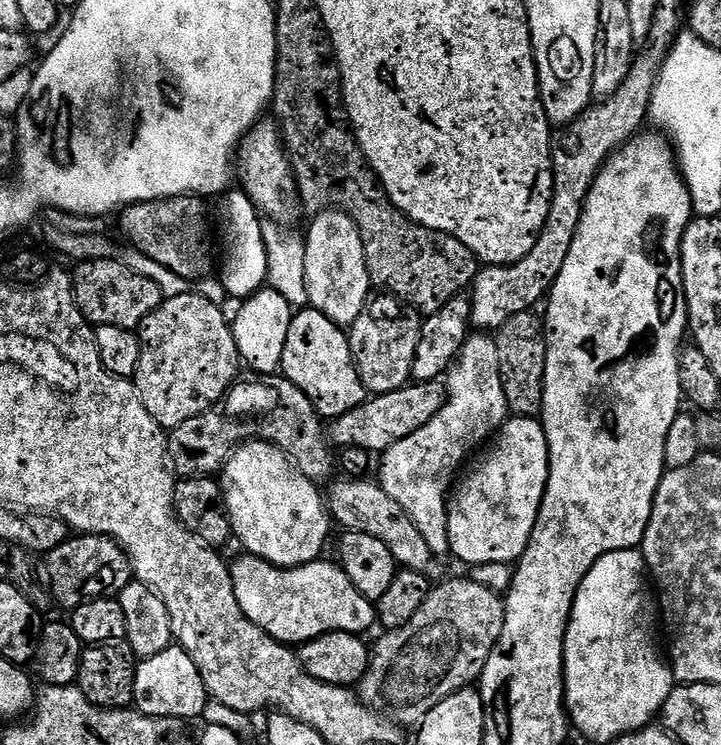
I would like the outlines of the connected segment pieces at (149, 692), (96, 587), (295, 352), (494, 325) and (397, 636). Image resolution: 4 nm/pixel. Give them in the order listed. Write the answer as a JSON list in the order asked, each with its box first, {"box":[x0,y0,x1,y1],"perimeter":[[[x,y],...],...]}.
[{"box":[132,646,210,722],"perimeter":[[[173,646],[137,663],[132,704],[141,716],[171,722],[192,720],[202,715],[204,707],[210,704],[210,697],[202,682],[202,674],[198,674],[198,666],[194,666],[194,658],[190,658],[184,648]]]},{"box":[43,535,134,610],"perimeter":[[[73,535],[59,544],[53,552],[47,553],[43,560],[43,575],[46,577],[51,599],[55,603],[57,600],[60,604],[69,604],[68,608],[72,610],[85,601],[99,597],[119,597],[120,591],[134,580],[132,563],[124,549],[106,536]]]},{"box":[280,306,366,418],"perimeter":[[[304,306],[290,322],[280,367],[284,379],[294,382],[324,418],[342,416],[359,407],[366,399],[360,368],[352,357],[352,344],[341,325],[335,324],[317,308]]]},{"box":[470,4,682,330],"perimeter":[[[672,4],[657,7],[653,15],[652,25],[646,39],[644,49],[641,47],[635,53],[630,70],[622,83],[610,93],[603,97],[599,102],[589,103],[584,113],[575,116],[568,124],[563,125],[553,135],[552,138],[552,205],[550,214],[546,218],[544,228],[540,231],[538,242],[534,242],[534,250],[526,254],[513,264],[502,264],[499,266],[488,266],[483,270],[477,271],[476,279],[470,285],[470,299],[472,302],[471,323],[476,324],[477,329],[498,330],[514,314],[522,314],[535,309],[536,303],[543,301],[548,293],[552,291],[552,284],[558,278],[562,266],[566,262],[566,254],[570,254],[570,242],[574,242],[574,234],[578,230],[580,221],[580,210],[584,203],[585,196],[588,195],[588,185],[592,183],[592,177],[596,175],[602,161],[613,150],[620,147],[627,140],[632,139],[645,127],[644,119],[649,119],[649,108],[651,106],[652,95],[654,94],[656,80],[659,78],[660,68],[664,64],[665,57],[669,49],[675,43],[677,36],[682,32],[680,26],[680,16],[676,13],[676,8]]]},{"box":[358,580,504,726],"perimeter":[[[448,580],[445,584],[440,584],[431,589],[426,598],[426,602],[422,602],[422,606],[418,610],[418,614],[414,614],[414,618],[410,618],[410,622],[406,622],[406,626],[402,626],[396,632],[384,632],[381,640],[371,645],[370,655],[368,658],[368,670],[364,675],[364,679],[358,685],[358,695],[369,708],[380,713],[381,716],[387,716],[393,724],[401,726],[419,725],[421,720],[426,718],[426,714],[430,714],[430,710],[434,710],[434,706],[438,706],[438,702],[442,702],[442,698],[450,698],[450,694],[454,694],[458,690],[475,685],[479,681],[482,670],[486,666],[486,662],[490,658],[490,654],[494,650],[494,646],[498,642],[498,638],[502,634],[502,626],[504,625],[504,600],[492,588],[487,588],[484,584],[479,584],[476,580]]]}]

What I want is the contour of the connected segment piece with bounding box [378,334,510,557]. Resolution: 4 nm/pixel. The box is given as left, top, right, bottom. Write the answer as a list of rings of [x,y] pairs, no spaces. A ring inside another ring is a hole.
[[[474,334],[464,341],[460,355],[456,357],[447,373],[446,401],[442,410],[430,422],[426,422],[426,426],[422,426],[422,430],[402,438],[402,442],[394,442],[394,446],[390,446],[382,453],[384,465],[381,466],[380,477],[378,477],[380,487],[386,490],[386,494],[390,494],[390,498],[394,498],[394,502],[398,502],[398,506],[402,506],[402,510],[406,510],[406,514],[410,514],[414,526],[418,526],[422,538],[426,538],[426,544],[430,546],[437,557],[444,555],[447,557],[450,552],[448,546],[448,502],[450,489],[458,476],[456,467],[460,463],[463,465],[485,442],[491,441],[504,425],[504,421],[509,419],[509,416],[506,390],[502,390],[502,374],[498,366],[498,350],[495,339],[486,334]]]

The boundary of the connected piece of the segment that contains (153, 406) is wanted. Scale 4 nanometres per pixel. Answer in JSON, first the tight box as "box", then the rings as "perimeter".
{"box":[134,299,242,430],"perimeter":[[[165,299],[161,303],[159,308],[155,308],[149,316],[143,320],[138,329],[138,335],[140,341],[140,357],[138,358],[138,370],[134,377],[134,383],[136,386],[136,393],[140,395],[140,401],[142,406],[146,406],[146,410],[150,414],[150,418],[154,418],[154,422],[158,422],[161,428],[165,430],[171,430],[182,426],[182,422],[186,422],[190,418],[194,418],[198,414],[207,412],[209,408],[216,407],[221,400],[224,399],[224,395],[228,393],[229,388],[232,387],[234,381],[237,379],[238,373],[236,373],[236,367],[241,367],[242,359],[239,351],[236,348],[234,334],[232,333],[232,325],[229,317],[224,317],[224,312],[216,304],[208,304],[204,308],[204,312],[200,308],[195,308],[188,300],[168,300]]]}

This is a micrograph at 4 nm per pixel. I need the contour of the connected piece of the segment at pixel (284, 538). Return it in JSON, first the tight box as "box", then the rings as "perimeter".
{"box":[218,438,330,568],"perimeter":[[[259,438],[249,439],[247,442],[241,443],[239,446],[232,449],[231,456],[224,462],[224,467],[218,476],[218,483],[222,491],[224,491],[224,508],[228,512],[228,521],[232,524],[232,536],[235,539],[240,539],[240,544],[245,553],[249,556],[257,556],[266,562],[276,564],[280,568],[297,568],[303,564],[312,564],[318,559],[321,559],[324,548],[324,543],[328,540],[328,520],[330,524],[330,512],[326,507],[326,500],[320,497],[321,489],[317,485],[312,484],[309,480],[301,476],[296,471],[295,464],[288,459],[288,455],[275,444],[269,444],[267,440]]]}

